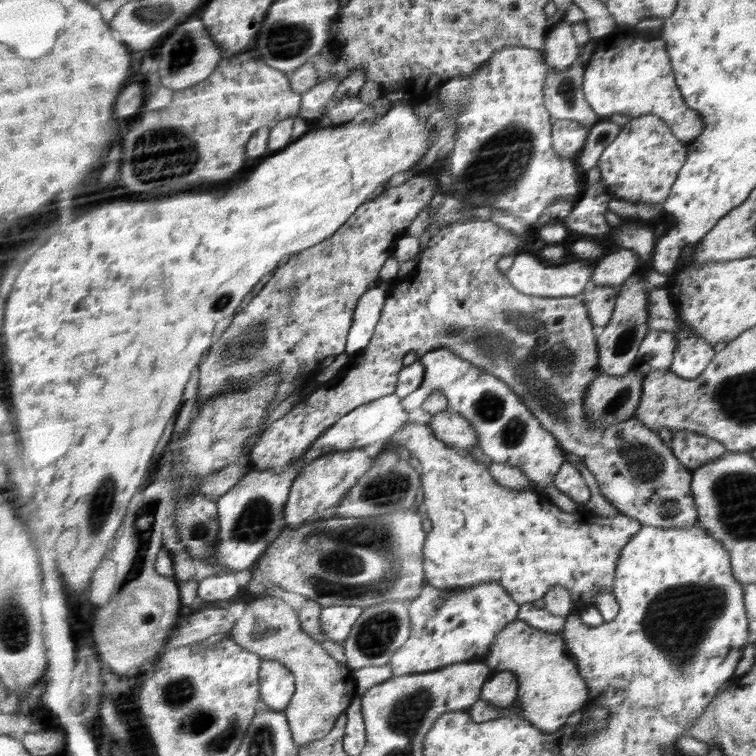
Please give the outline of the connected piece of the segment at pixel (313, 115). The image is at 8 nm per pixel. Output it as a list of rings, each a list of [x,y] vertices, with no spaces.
[[[330,77],[326,81],[319,82],[309,91],[303,92],[298,116],[307,122],[308,120],[319,120],[324,108],[334,100],[334,94],[336,94],[340,83],[340,79]]]

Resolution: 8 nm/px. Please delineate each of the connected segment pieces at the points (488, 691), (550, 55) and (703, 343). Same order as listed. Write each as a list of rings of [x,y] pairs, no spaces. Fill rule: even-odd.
[[[508,671],[493,673],[486,680],[481,690],[481,699],[488,700],[490,706],[496,706],[498,710],[506,710],[517,700],[518,682],[514,674]]]
[[[565,19],[560,20],[548,30],[548,42],[543,53],[545,64],[556,74],[568,70],[577,60],[580,47],[573,34],[573,25]]]
[[[678,316],[678,330],[675,332],[675,350],[669,369],[685,380],[693,380],[702,375],[713,361],[715,351],[712,345],[705,340],[696,329]]]

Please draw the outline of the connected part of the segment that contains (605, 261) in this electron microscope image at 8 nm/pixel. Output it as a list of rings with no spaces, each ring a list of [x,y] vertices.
[[[630,248],[603,255],[598,259],[594,274],[584,286],[582,294],[590,291],[594,285],[615,285],[619,287],[627,278],[630,278],[631,274],[640,271],[645,266],[642,259],[638,257],[638,253]]]

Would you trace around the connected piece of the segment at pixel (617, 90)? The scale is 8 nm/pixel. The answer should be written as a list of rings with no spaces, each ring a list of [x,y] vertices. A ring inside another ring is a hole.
[[[620,27],[602,37],[595,37],[595,48],[589,57],[590,62],[583,72],[582,92],[588,104],[597,114],[597,120],[606,120],[611,114],[625,114],[632,118],[642,115],[656,115],[670,127],[671,134],[680,142],[688,143],[697,139],[703,132],[705,120],[701,114],[689,107],[681,95],[680,86],[676,81],[672,61],[669,58],[668,46],[660,36],[650,38],[638,36],[619,36]]]

